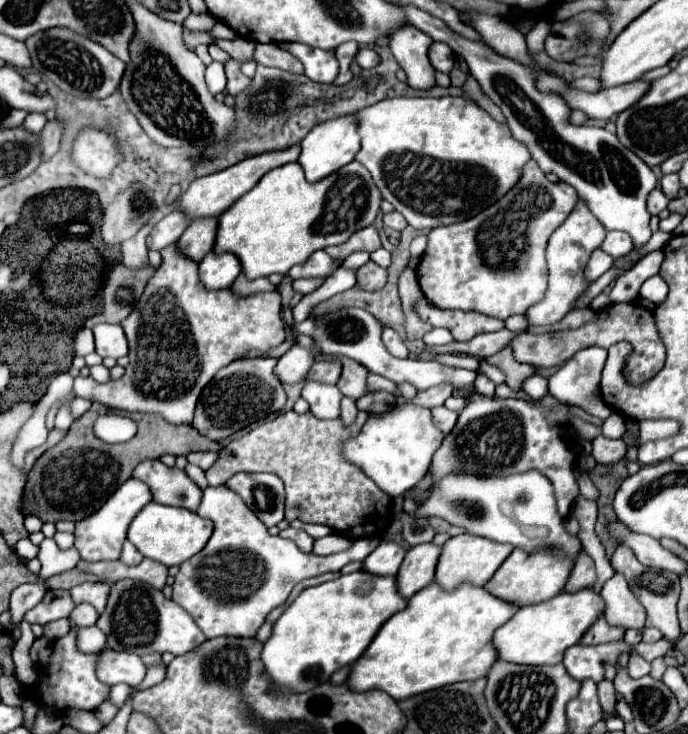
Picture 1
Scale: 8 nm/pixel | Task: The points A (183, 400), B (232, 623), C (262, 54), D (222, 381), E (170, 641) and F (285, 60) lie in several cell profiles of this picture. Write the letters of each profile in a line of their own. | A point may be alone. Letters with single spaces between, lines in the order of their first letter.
A
B
C F
D
E

